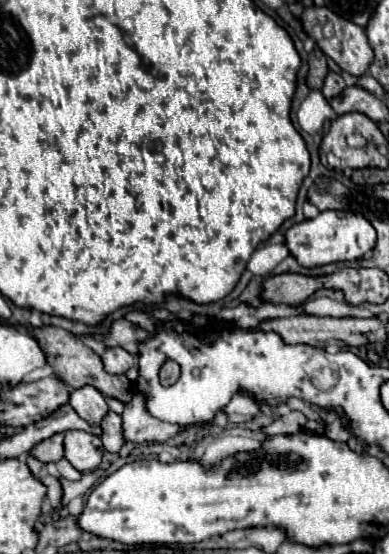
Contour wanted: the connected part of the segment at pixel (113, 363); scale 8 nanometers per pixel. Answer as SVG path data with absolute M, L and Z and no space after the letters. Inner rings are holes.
M112 347L108 349L104 355L102 355L102 361L104 361L104 369L108 373L126 373L132 365L134 365L134 357L124 351L122 347Z

